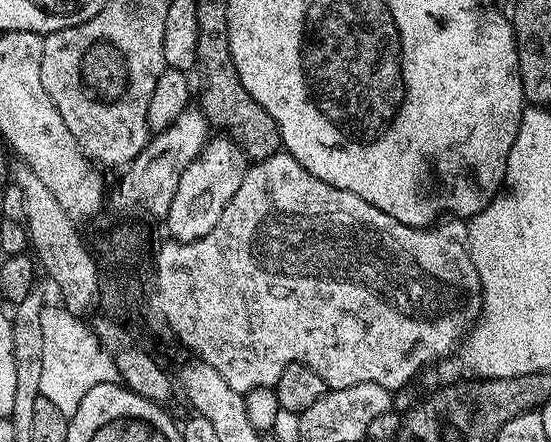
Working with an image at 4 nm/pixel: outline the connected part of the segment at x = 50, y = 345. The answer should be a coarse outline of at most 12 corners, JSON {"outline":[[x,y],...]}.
{"outline":[[42,314],[41,397],[63,416],[117,369],[92,325]]}

